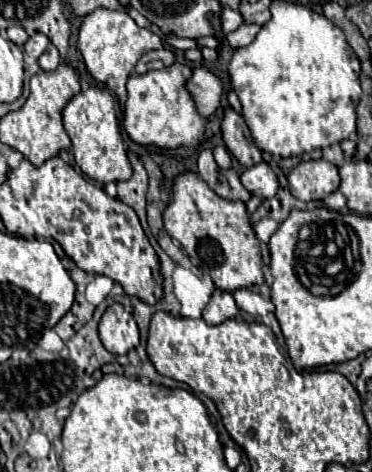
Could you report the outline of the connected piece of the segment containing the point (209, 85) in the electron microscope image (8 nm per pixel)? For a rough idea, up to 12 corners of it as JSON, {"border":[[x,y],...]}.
{"border":[[194,69],[187,83],[197,109],[211,117],[221,107],[223,81]]}

